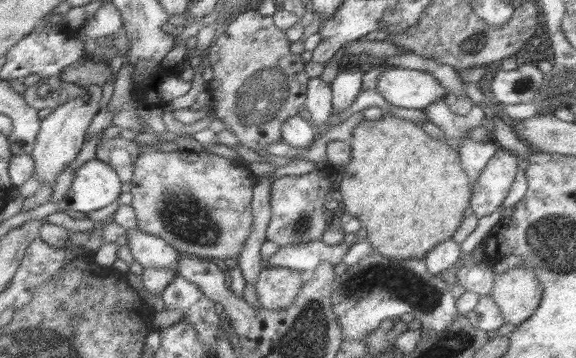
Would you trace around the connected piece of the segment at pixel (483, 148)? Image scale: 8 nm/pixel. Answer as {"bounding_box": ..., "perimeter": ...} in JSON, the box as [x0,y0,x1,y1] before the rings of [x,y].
{"bounding_box":[458,132,500,183],"perimeter":[[[470,132],[462,138],[458,154],[460,155],[462,166],[466,170],[466,174],[468,174],[468,178],[474,183],[476,178],[482,174],[482,170],[486,168],[488,159],[494,156],[500,146],[494,139],[489,138],[486,141],[476,141],[468,138],[469,135]]]}

